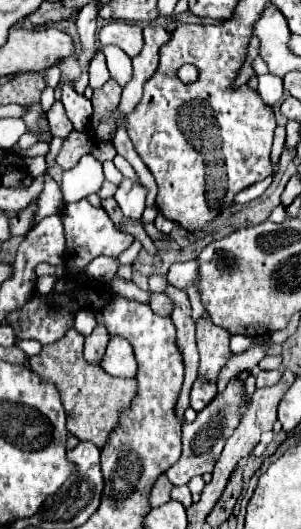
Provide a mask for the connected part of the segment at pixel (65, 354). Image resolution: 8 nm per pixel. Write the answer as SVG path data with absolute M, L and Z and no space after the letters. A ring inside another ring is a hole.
M69 328L57 342L45 344L37 356L29 358L29 366L59 388L61 402L67 412L67 430L79 440L93 442L97 448L105 446L121 412L131 406L131 400L137 394L135 378L115 378L99 364L89 364L83 358L83 336L75 328Z

